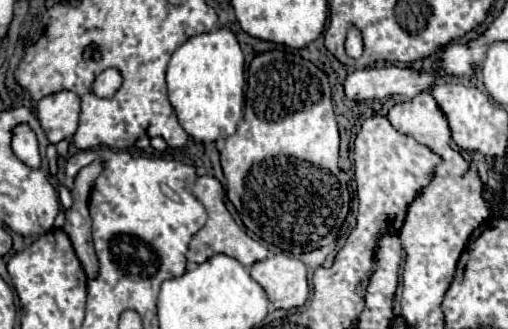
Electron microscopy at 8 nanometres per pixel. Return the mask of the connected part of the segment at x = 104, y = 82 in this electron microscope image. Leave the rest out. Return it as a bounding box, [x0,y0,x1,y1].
[93,68,121,98]

